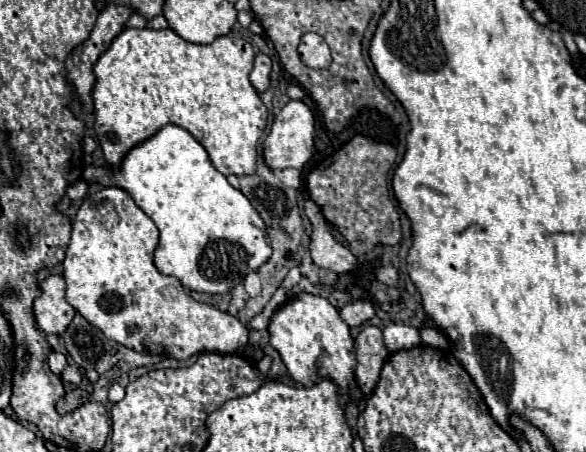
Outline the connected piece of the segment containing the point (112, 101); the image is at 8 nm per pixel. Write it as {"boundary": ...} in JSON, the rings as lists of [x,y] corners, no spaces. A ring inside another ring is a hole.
{"boundary":[[[125,29],[95,63],[97,83],[93,87],[95,133],[105,161],[117,169],[125,155],[153,137],[161,127],[173,123],[187,129],[207,149],[213,165],[223,175],[251,175],[257,169],[257,141],[267,125],[267,107],[249,83],[255,51],[241,37],[217,37],[211,45],[187,43],[171,29]]]}

